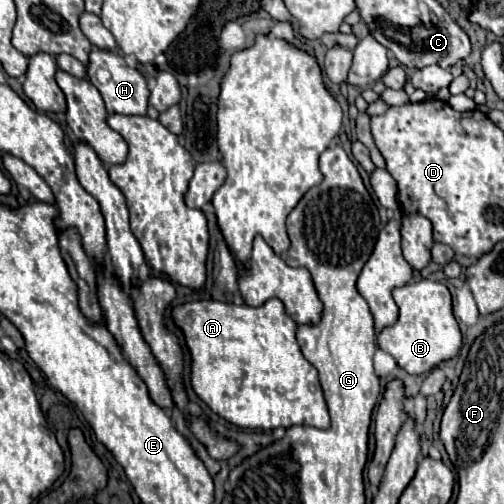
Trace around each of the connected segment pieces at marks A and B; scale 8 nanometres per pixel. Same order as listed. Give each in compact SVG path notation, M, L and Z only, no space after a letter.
M270 298L258 308L212 300L190 302L174 310L174 320L184 332L186 346L190 350L192 388L218 416L240 428L252 430L274 430L280 426L290 428L296 424L326 430L330 426L318 372L302 356L296 342L296 322L284 312L284 304L278 298Z
M420 280L394 290L394 300L400 308L398 322L378 334L378 346L388 352L408 374L424 374L440 362L450 360L462 346L460 326L452 314L452 296L442 282Z

